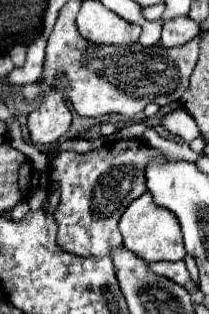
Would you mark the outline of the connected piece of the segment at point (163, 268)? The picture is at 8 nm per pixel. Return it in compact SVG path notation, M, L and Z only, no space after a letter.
M174 261L174 263L148 263L148 267L152 267L152 271L156 271L156 275L164 275L164 277L172 279L178 285L186 285L190 281L190 275L186 271L184 261Z

